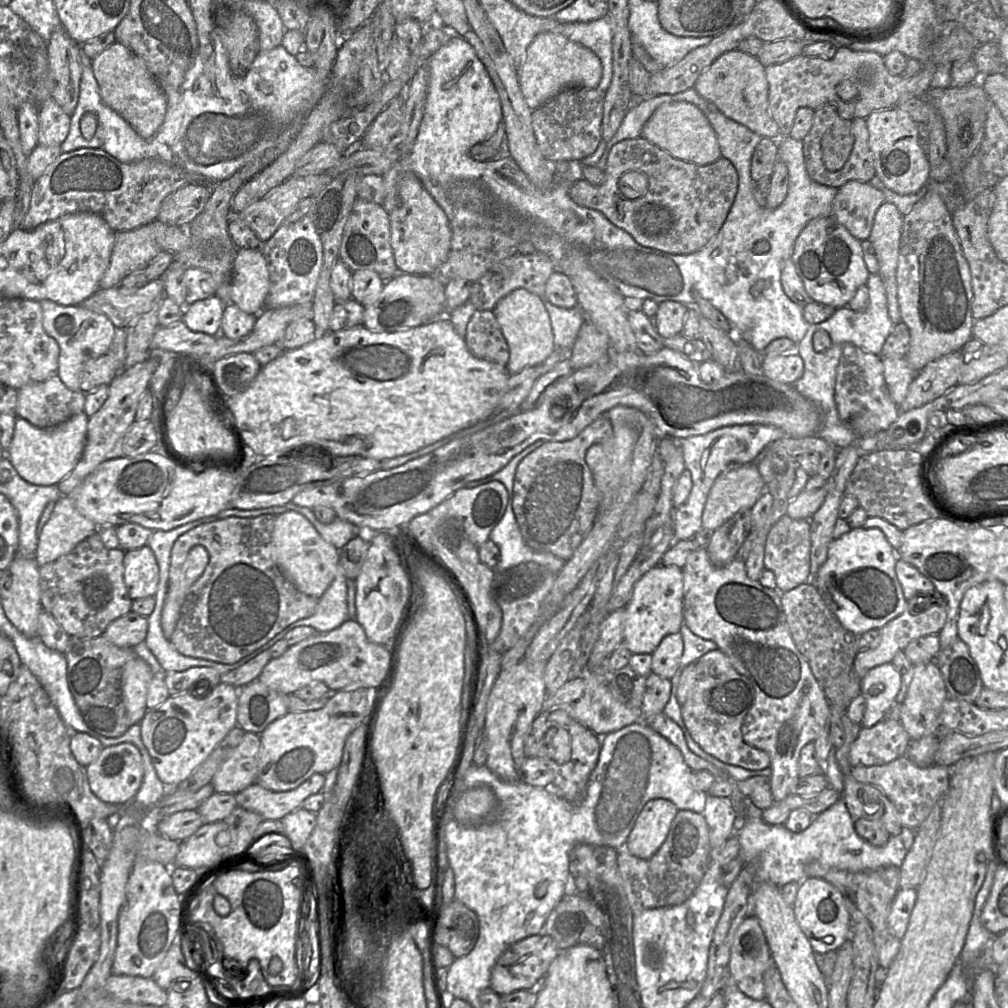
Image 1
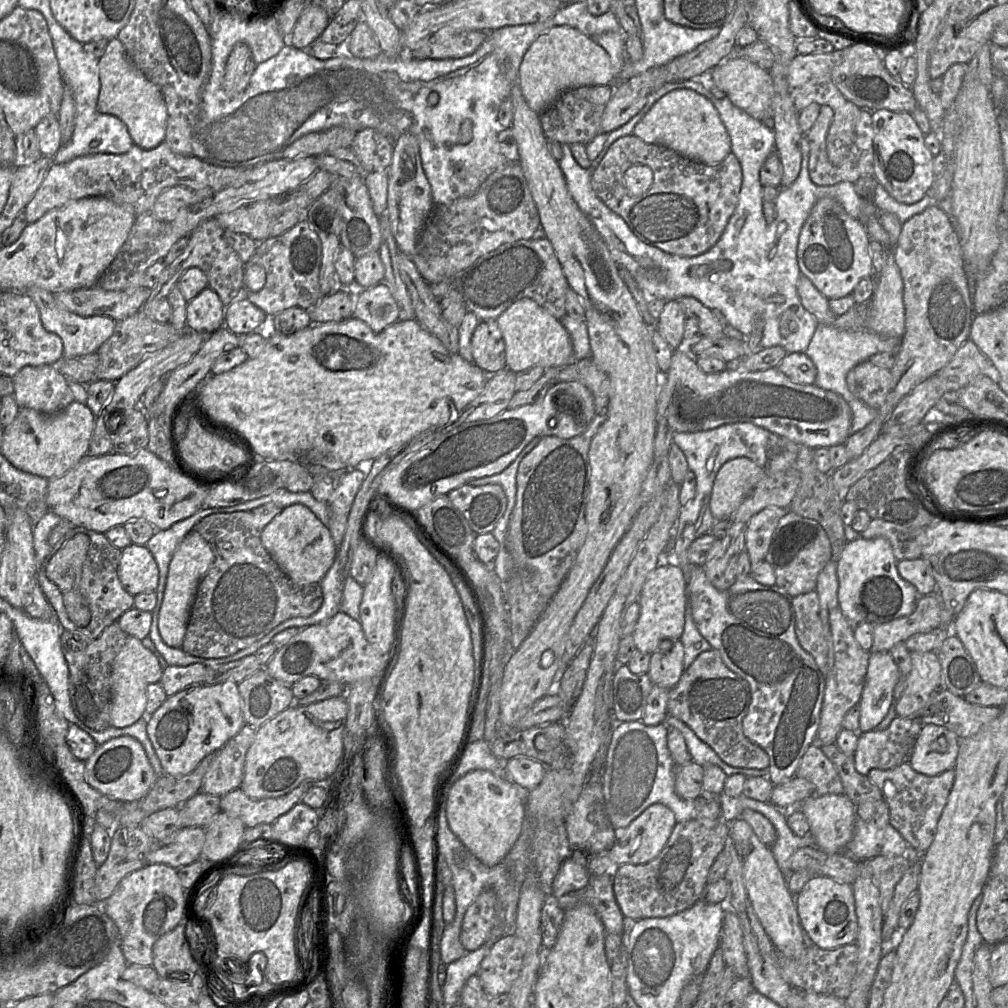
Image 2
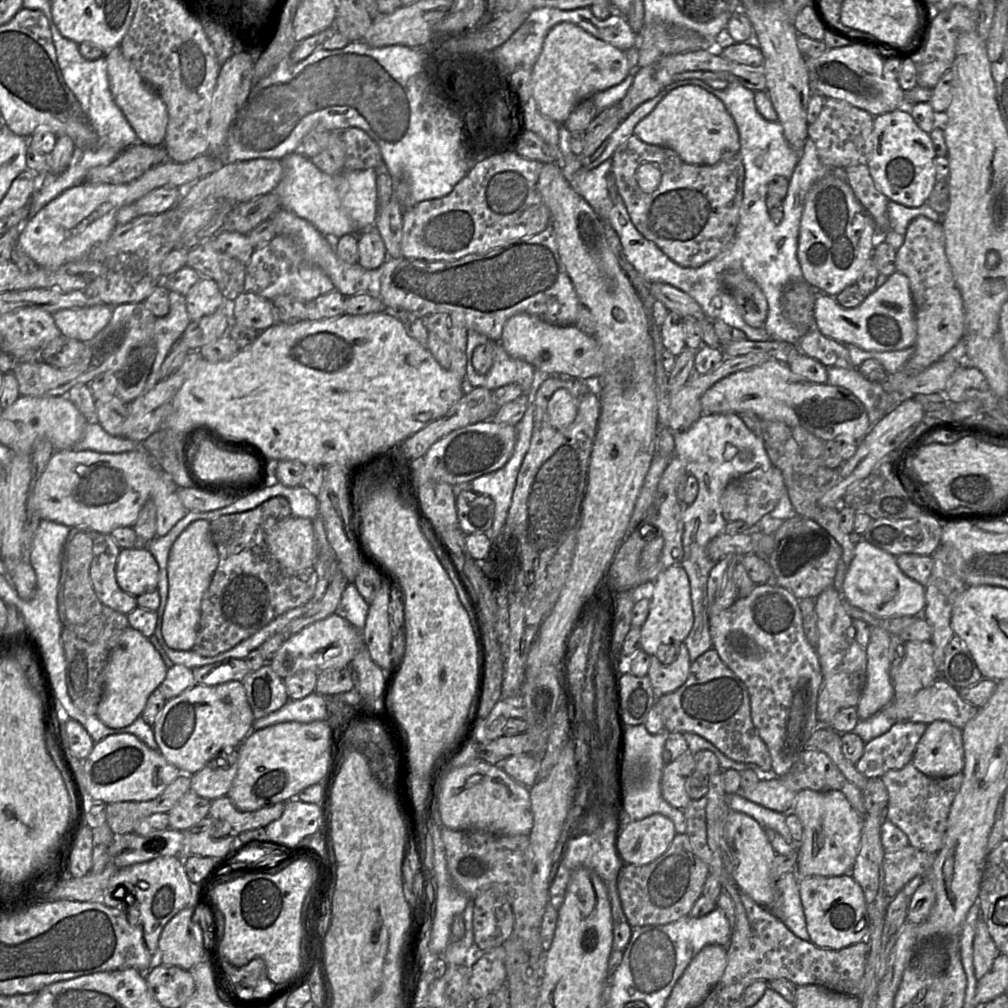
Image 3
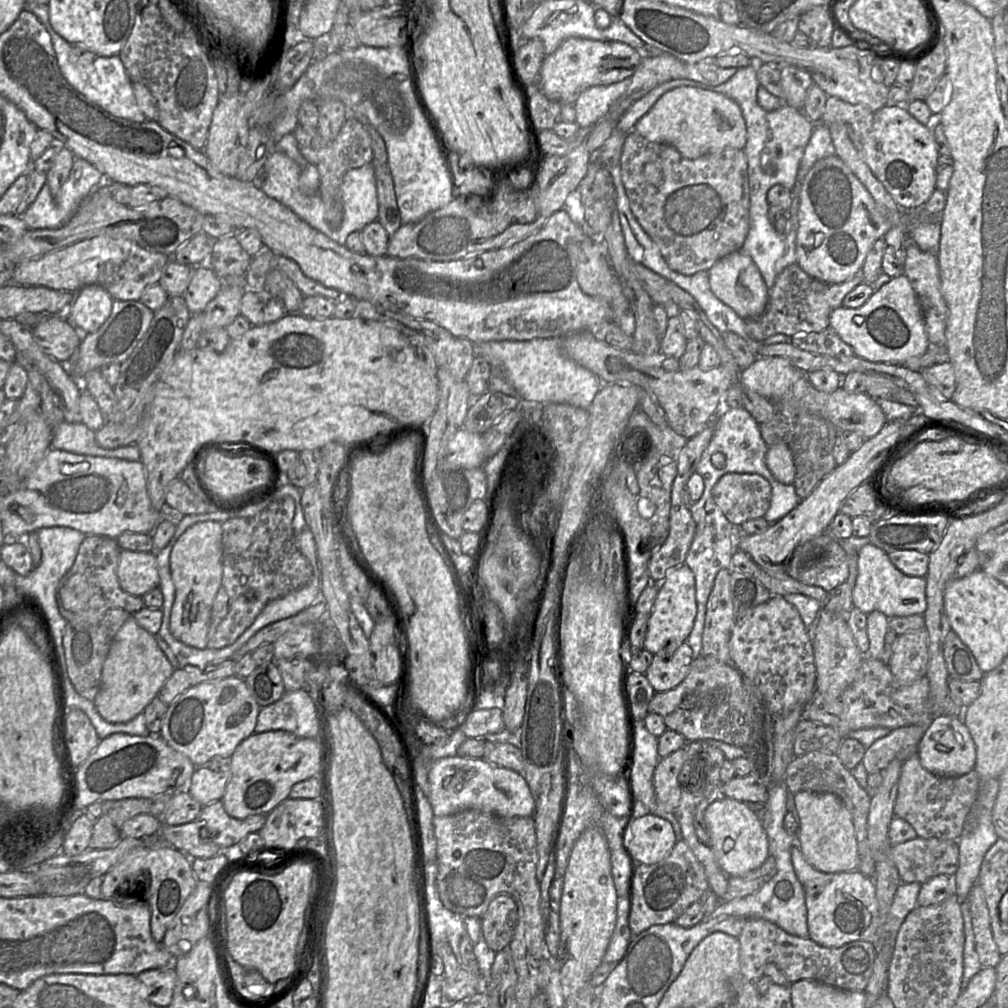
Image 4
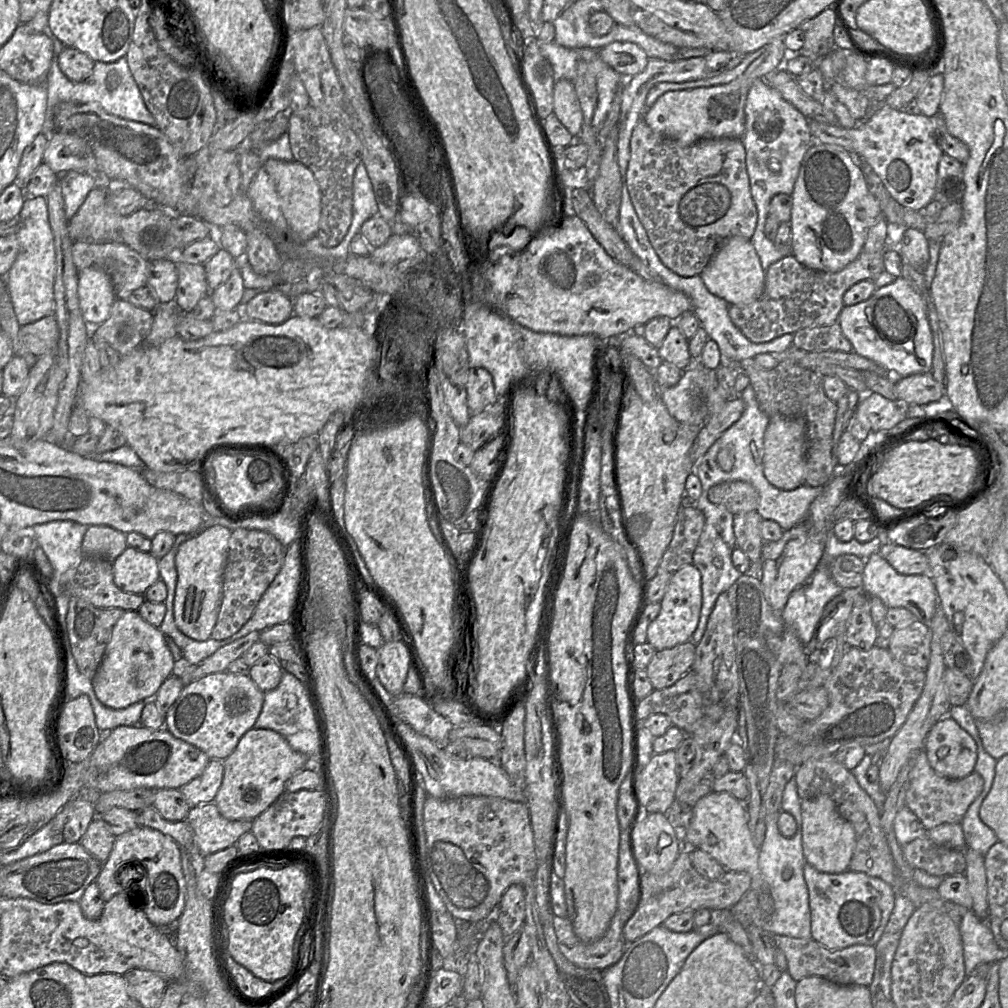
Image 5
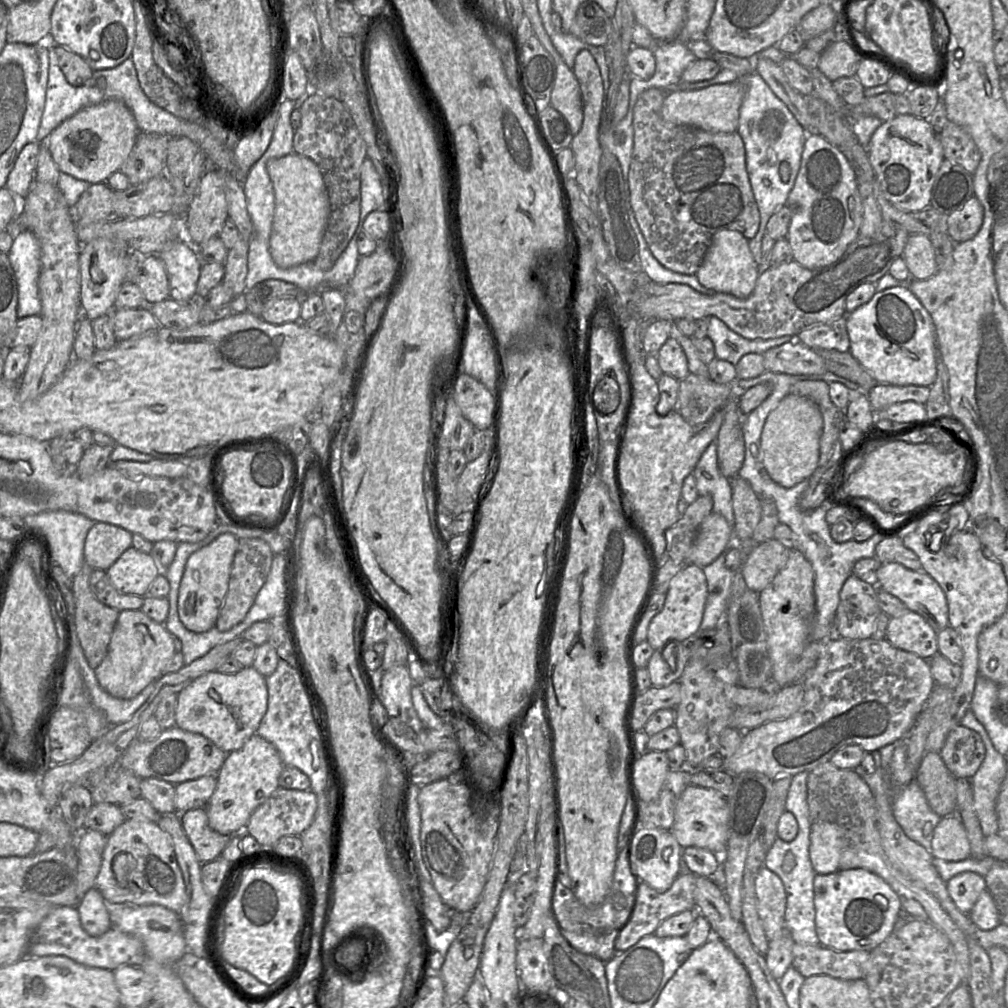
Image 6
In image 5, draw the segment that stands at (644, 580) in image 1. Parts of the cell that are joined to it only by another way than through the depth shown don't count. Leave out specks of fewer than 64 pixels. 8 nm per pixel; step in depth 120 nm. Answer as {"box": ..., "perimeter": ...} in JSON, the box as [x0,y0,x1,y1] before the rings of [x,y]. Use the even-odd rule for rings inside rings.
{"box":[647,564,702,651],"perimeter":[[[687,564],[674,572],[660,604],[658,616],[647,628],[647,643],[656,651],[670,649],[689,641],[697,628],[702,607],[700,571],[693,564]]]}

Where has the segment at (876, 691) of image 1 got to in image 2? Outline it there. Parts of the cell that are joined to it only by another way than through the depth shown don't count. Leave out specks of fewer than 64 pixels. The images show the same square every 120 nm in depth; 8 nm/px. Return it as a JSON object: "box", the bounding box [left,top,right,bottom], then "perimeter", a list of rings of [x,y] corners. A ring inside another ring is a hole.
{"box":[859,652,899,731],"perimeter":[[[870,652],[861,699],[859,731],[875,730],[894,702],[899,669],[890,652]]]}

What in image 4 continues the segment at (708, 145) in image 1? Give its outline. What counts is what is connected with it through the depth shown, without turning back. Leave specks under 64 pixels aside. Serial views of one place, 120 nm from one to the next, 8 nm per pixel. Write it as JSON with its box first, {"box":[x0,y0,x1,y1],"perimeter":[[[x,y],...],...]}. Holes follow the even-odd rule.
{"box":[633,86,746,160],"perimeter":[[[691,86],[664,93],[633,130],[648,141],[674,147],[692,160],[725,148],[743,149],[746,144],[746,124],[739,105],[721,93]]]}

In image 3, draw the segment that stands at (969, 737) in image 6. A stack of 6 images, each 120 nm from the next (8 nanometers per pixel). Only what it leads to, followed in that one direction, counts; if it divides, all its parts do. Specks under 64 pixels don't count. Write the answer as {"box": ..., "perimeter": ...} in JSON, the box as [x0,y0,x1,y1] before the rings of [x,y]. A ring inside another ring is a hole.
{"box":[912,720,964,778],"perimeter":[[[943,720],[928,724],[916,746],[912,764],[933,778],[961,773],[964,768],[962,730]]]}

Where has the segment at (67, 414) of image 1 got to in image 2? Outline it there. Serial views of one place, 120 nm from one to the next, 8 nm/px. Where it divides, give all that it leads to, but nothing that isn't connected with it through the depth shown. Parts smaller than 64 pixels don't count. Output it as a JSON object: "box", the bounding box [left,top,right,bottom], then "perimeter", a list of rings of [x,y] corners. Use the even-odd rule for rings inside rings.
{"box":[12,365,75,415],"perimeter":[[[55,365],[25,366],[12,377],[12,382],[19,408],[53,415],[75,401],[68,388],[68,379]]]}

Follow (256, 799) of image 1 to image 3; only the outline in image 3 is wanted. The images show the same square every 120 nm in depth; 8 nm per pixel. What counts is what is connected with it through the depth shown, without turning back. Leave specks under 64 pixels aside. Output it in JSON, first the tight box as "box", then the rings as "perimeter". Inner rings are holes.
{"box":[208,796,285,837],"perimeter":[[[228,796],[217,798],[211,801],[208,815],[214,819],[214,837],[237,837],[245,831],[265,828],[282,816],[285,805],[279,802],[256,811],[242,812]]]}

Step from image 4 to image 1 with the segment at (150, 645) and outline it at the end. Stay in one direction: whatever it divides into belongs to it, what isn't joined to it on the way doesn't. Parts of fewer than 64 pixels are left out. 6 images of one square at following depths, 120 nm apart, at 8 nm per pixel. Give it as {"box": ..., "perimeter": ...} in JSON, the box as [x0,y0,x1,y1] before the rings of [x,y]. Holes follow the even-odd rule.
{"box":[122,656,154,725],"perimeter":[[[139,656],[130,659],[122,674],[122,695],[130,725],[140,724],[148,711],[146,700],[154,677],[151,667]]]}

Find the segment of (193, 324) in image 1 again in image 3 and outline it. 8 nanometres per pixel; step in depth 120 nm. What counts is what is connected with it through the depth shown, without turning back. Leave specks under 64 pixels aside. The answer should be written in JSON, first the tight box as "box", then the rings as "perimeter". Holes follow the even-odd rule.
{"box":[185,277,224,321],"perimeter":[[[202,277],[190,288],[185,302],[190,321],[195,321],[222,309],[224,297],[215,281]]]}

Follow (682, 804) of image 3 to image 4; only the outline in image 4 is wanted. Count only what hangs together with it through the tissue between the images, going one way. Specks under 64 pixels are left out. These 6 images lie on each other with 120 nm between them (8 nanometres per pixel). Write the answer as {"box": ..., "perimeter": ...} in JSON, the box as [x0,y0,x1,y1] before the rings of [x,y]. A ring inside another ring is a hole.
{"box":[653,746,687,812],"perimeter":[[[685,746],[660,758],[656,765],[653,784],[658,802],[665,810],[673,812],[679,805],[682,787],[678,775],[687,758]]]}

